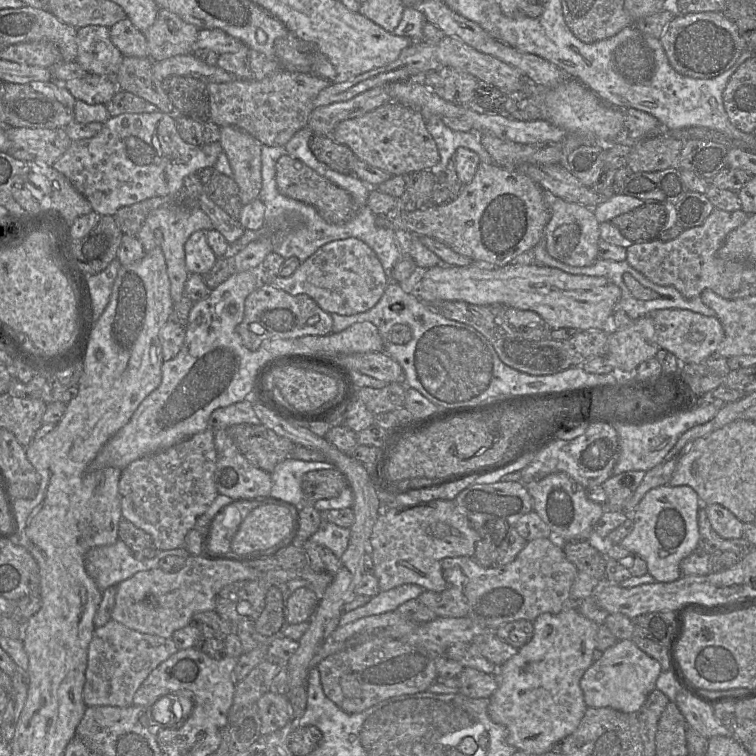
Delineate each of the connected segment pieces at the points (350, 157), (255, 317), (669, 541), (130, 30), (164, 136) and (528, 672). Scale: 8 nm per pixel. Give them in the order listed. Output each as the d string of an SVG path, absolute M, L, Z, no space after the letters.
M313 135L309 145L318 161L341 174L352 174L354 159L357 157L349 147L335 142L331 136L322 135Z
M260 283L246 298L244 317L236 331L243 345L255 351L264 340L293 339L308 335L324 336L332 333L332 328L331 314L322 310L308 295L294 296L269 283Z
M664 485L651 489L633 513L633 530L619 544L646 562L648 573L656 582L673 582L682 576L681 560L698 548L701 504L698 494L690 486Z
M127 17L109 28L111 41L123 56L149 58L145 35Z
M161 111L152 113L124 113L110 117L101 132L89 139L72 142L67 151L52 165L91 203L93 211L100 215L112 215L124 206L145 199L178 194L183 188L184 178L198 173L203 168L214 167L217 158L206 155L201 147L186 143L176 128L176 115Z
M570 603L558 614L544 613L534 621L532 639L502 666L497 668L498 688L489 698L488 715L490 719L505 727L507 741L518 751L542 754L555 749L560 742L572 734L579 726L587 706L580 680L593 663L596 649L596 635L599 628L595 622L583 616L577 605Z

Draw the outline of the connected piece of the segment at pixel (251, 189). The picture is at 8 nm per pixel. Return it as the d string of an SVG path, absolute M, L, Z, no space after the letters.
M232 126L221 127L219 142L227 155L243 206L259 198L263 144L249 133Z

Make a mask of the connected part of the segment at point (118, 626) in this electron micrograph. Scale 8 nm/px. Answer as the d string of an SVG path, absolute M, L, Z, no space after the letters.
M110 619L102 627L95 628L88 648L87 668L85 684L83 688L83 700L86 707L89 706L113 706L130 707L133 705L133 697L142 682L162 662L178 651L172 638L164 638L157 635L146 634L128 628L121 623Z

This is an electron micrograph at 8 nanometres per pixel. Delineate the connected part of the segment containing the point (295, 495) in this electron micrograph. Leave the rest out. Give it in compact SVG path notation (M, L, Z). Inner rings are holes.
M287 458L280 462L271 473L272 488L268 496L284 502L305 505L305 496L301 488L302 476L312 470L334 467L329 461L303 461Z

